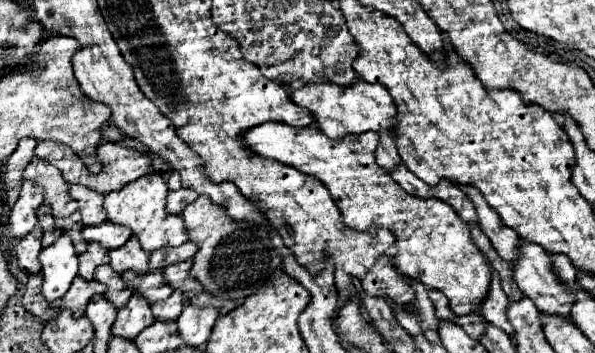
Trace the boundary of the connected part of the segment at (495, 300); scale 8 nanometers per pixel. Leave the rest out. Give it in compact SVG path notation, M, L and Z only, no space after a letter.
M492 272L490 292L488 292L486 300L482 302L482 316L484 316L484 320L488 324L492 324L496 328L502 328L504 332L508 332L508 336L514 336L514 328L510 326L508 316L506 316L508 304L510 304L510 300L508 300L508 296L502 290L500 276L498 276L498 272Z

